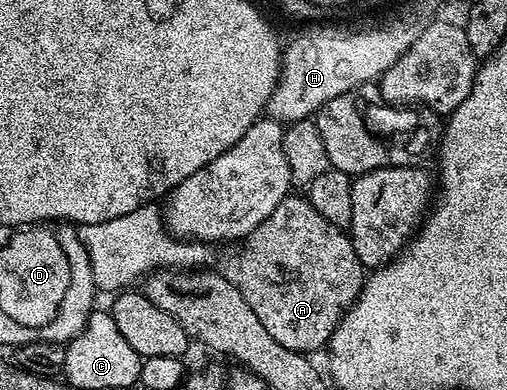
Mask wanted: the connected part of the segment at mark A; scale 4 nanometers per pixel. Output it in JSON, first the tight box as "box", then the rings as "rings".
{"box":[239,193,367,353],"rings":[[[296,193],[286,195],[275,213],[267,217],[251,234],[243,240],[245,248],[241,251],[241,279],[239,286],[247,305],[251,305],[255,317],[263,321],[267,333],[283,345],[302,353],[314,353],[326,346],[335,333],[339,321],[357,300],[357,294],[366,281],[367,271],[355,253],[352,238],[342,228],[331,225],[308,201]]]}

